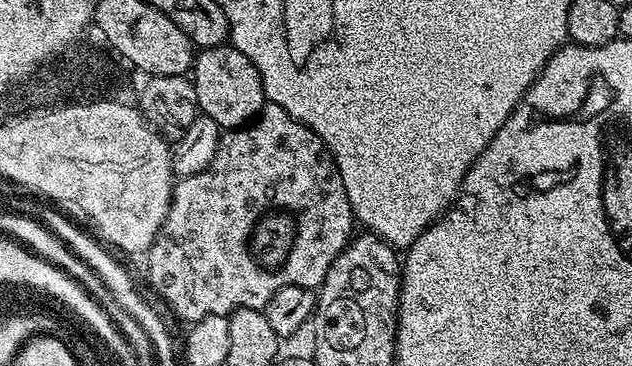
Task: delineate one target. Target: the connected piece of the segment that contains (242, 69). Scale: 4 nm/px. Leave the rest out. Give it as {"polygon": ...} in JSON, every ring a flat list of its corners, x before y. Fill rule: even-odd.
{"polygon":[[226,42,215,48,203,48,195,55,192,83,196,90,199,113,212,118,212,122,216,122,222,130,240,128,253,120,262,111,266,100,256,66,252,66,252,62,248,62,248,58,240,54,238,48]]}

